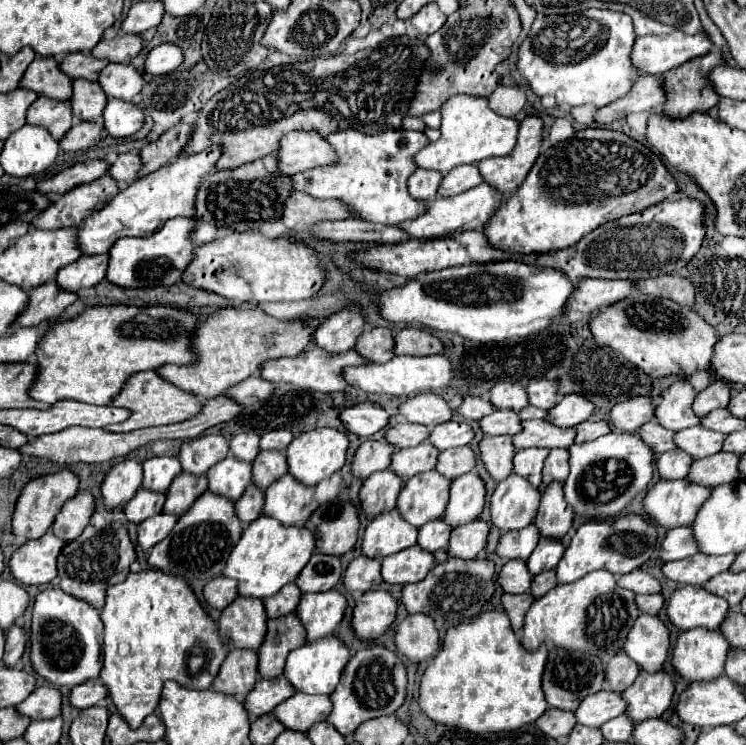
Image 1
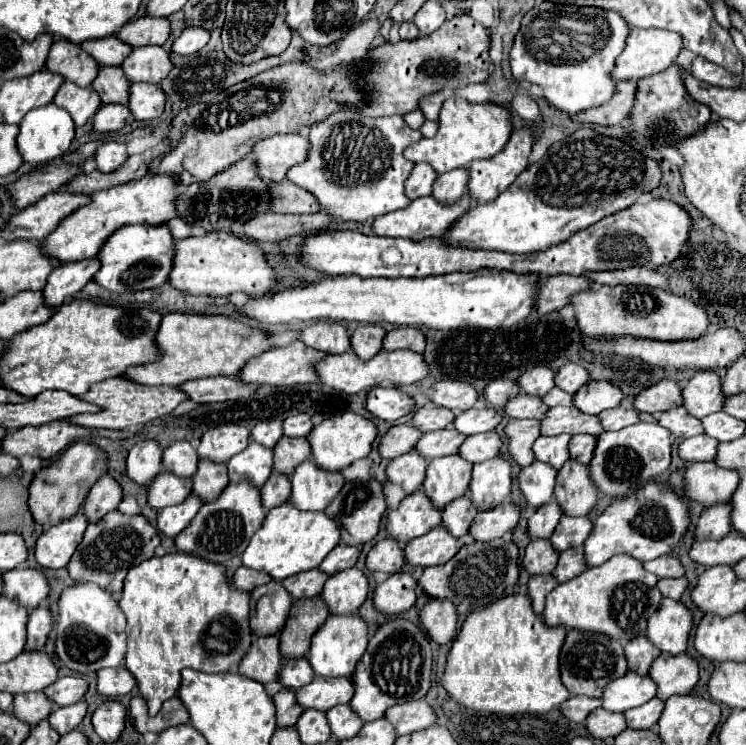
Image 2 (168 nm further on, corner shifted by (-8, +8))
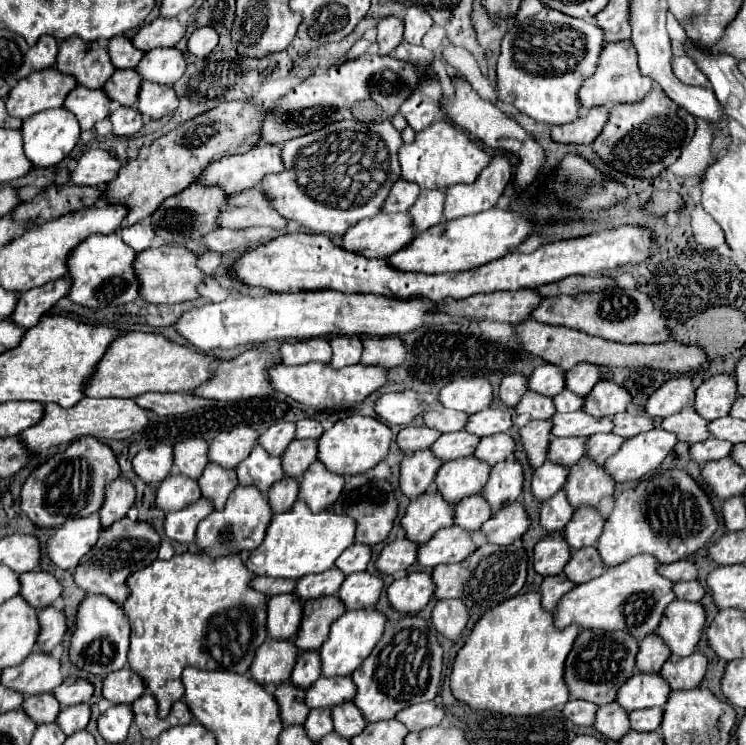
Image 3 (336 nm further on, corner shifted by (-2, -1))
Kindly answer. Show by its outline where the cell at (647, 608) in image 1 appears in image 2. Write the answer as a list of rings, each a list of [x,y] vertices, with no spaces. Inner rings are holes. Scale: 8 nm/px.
[[[681,577],[681,579],[661,579],[659,581],[659,591],[663,593],[663,597],[669,597],[669,599],[681,599],[681,595],[685,593],[687,587],[689,587],[687,577]]]

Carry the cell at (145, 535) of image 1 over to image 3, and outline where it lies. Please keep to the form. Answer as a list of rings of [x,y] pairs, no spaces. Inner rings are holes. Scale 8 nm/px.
[[[199,498],[195,504],[179,510],[179,512],[171,512],[165,516],[163,528],[169,540],[175,542],[183,542],[183,544],[191,544],[195,540],[195,526],[201,522],[203,516],[211,514],[213,506],[211,502],[207,502],[207,498]]]

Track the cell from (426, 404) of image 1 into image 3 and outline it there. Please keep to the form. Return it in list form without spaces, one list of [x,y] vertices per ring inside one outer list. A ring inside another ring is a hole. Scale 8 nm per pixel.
[[[457,378],[439,392],[439,402],[445,408],[461,410],[465,414],[475,414],[489,408],[491,398],[491,384],[483,378]]]

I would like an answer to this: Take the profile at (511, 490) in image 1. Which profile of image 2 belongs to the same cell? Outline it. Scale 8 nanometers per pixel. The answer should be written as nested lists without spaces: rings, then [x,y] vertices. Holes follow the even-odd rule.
[[[535,461],[529,467],[523,467],[519,475],[519,485],[529,507],[537,509],[549,503],[549,499],[553,497],[555,477],[557,477],[557,469],[553,469],[549,463]]]

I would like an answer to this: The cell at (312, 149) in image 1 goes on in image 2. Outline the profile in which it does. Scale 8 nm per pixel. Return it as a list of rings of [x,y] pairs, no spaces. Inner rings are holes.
[[[273,135],[257,141],[257,145],[249,151],[249,157],[255,161],[261,179],[279,183],[289,167],[305,161],[307,151],[309,141],[301,135]]]

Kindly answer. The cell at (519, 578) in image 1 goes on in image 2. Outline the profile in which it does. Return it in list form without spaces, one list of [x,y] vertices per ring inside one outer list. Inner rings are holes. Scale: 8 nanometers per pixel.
[[[549,539],[531,541],[525,549],[523,567],[531,575],[547,575],[547,573],[553,573],[555,565],[557,565],[557,557],[559,557],[559,553],[553,549]]]

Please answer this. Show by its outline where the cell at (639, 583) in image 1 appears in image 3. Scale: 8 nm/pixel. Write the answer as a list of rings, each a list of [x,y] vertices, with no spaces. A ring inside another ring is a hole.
[[[677,560],[673,564],[659,566],[657,572],[663,574],[671,582],[683,582],[683,580],[695,580],[697,578],[697,568],[689,560]]]

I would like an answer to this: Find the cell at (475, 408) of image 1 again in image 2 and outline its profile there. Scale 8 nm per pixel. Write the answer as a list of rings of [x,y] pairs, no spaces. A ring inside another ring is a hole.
[[[497,379],[497,381],[491,381],[487,387],[485,387],[485,397],[489,401],[489,405],[493,407],[505,407],[505,403],[519,395],[521,393],[521,387],[517,385],[517,381],[513,379]]]

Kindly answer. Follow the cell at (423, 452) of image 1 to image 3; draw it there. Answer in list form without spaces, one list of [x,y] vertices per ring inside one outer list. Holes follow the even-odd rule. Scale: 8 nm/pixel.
[[[463,430],[459,432],[449,432],[449,434],[441,434],[433,444],[431,444],[431,452],[447,462],[447,460],[457,460],[463,456],[471,456],[475,446],[477,446],[479,438],[475,438],[473,434],[465,434]]]

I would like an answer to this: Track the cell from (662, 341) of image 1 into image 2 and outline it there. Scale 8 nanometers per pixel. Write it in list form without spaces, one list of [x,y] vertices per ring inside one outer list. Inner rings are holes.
[[[603,285],[599,289],[589,289],[575,293],[569,301],[575,309],[575,319],[579,329],[589,337],[637,337],[637,339],[657,339],[657,341],[680,341],[698,339],[709,326],[705,311],[693,301],[673,295],[665,289],[655,289],[647,285]]]

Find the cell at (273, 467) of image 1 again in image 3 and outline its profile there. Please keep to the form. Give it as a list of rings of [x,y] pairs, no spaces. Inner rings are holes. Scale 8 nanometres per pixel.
[[[293,440],[281,456],[283,472],[299,478],[317,460],[317,440]]]

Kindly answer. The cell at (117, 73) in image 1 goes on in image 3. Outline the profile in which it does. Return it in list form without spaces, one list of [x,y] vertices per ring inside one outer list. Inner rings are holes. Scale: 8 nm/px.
[[[153,48],[135,66],[135,72],[141,76],[141,80],[171,86],[183,76],[187,68],[183,56],[185,52],[177,48]]]

